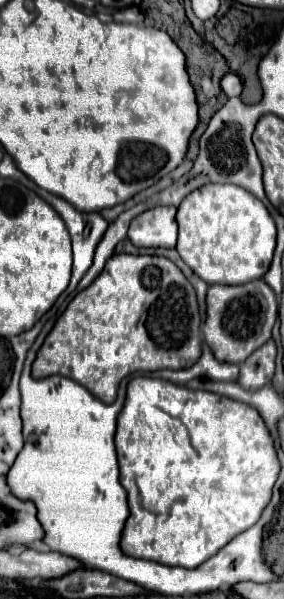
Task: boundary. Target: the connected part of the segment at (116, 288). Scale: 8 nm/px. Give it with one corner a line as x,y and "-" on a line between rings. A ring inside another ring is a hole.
114,254
100,276
82,292
74,296
64,314
58,318
32,364
34,378
48,378
54,374
74,378
86,386
96,398
110,404
118,394
122,378
132,372
152,372
160,368
190,368
202,350
202,316
196,292
186,282
186,276
162,256
132,256

